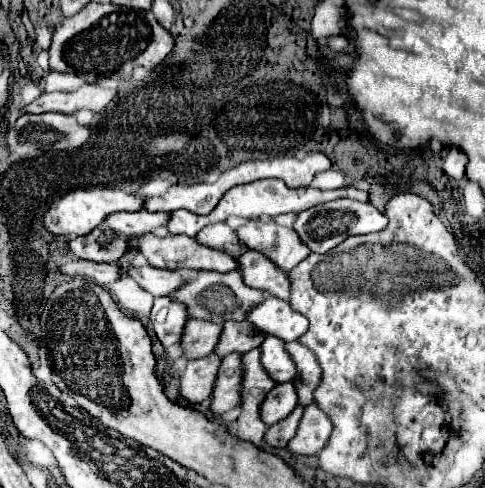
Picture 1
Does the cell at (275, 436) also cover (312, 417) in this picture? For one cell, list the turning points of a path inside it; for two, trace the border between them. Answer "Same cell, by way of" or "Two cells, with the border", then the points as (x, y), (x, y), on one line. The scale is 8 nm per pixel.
Two cells, with the border (286, 448), (289, 440), (297, 433), (304, 407)

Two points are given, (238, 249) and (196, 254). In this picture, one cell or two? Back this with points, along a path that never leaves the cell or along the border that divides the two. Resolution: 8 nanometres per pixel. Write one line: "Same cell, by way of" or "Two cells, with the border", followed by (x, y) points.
Two cells, with the border (194, 237), (194, 239), (197, 240), (199, 244), (224, 252), (226, 255), (229, 255), (230, 257), (237, 259)

